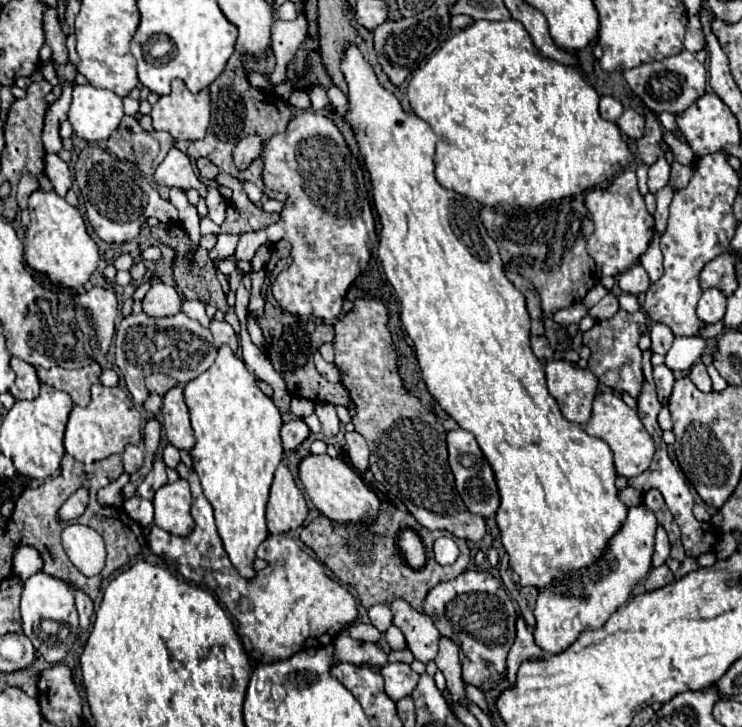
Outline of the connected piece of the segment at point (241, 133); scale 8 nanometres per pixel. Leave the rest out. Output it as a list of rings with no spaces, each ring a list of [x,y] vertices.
[[[231,68],[223,70],[221,76],[209,86],[209,90],[211,90],[211,124],[207,128],[207,136],[199,142],[175,142],[175,146],[191,158],[193,166],[197,158],[207,158],[227,174],[241,181],[253,182],[255,186],[265,190],[262,180],[263,161],[254,161],[244,171],[238,170],[233,166],[231,144],[239,142],[247,134],[259,134],[267,142],[271,136],[285,132],[293,114],[291,106],[285,100],[279,100],[273,92],[263,92],[253,88],[245,78],[237,76]]]

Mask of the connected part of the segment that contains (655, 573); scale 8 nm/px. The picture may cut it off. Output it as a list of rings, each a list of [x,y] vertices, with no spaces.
[[[663,564],[663,566],[659,566],[659,568],[651,568],[651,572],[649,572],[647,580],[645,580],[645,588],[647,588],[647,590],[657,590],[657,588],[661,588],[661,586],[673,582],[673,580],[675,580],[673,574],[671,574],[669,568]]]

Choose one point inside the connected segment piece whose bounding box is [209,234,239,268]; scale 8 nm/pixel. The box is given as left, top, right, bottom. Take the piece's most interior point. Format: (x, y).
(226, 245)

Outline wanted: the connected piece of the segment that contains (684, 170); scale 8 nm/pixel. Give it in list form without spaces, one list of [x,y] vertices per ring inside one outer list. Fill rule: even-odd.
[[[673,161],[671,165],[671,174],[670,174],[670,186],[677,190],[685,188],[691,176],[696,171],[697,166],[694,164],[693,166],[684,166],[677,161]]]

